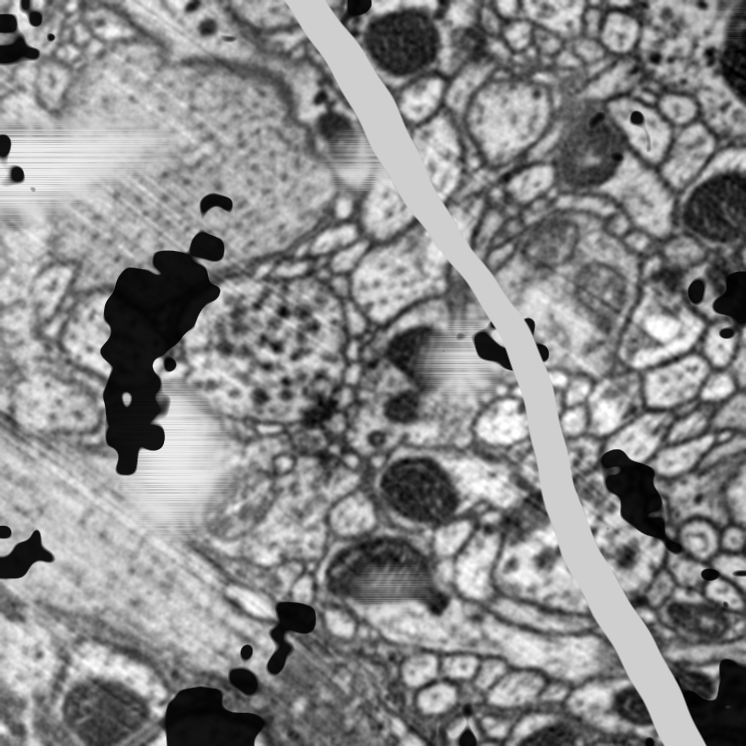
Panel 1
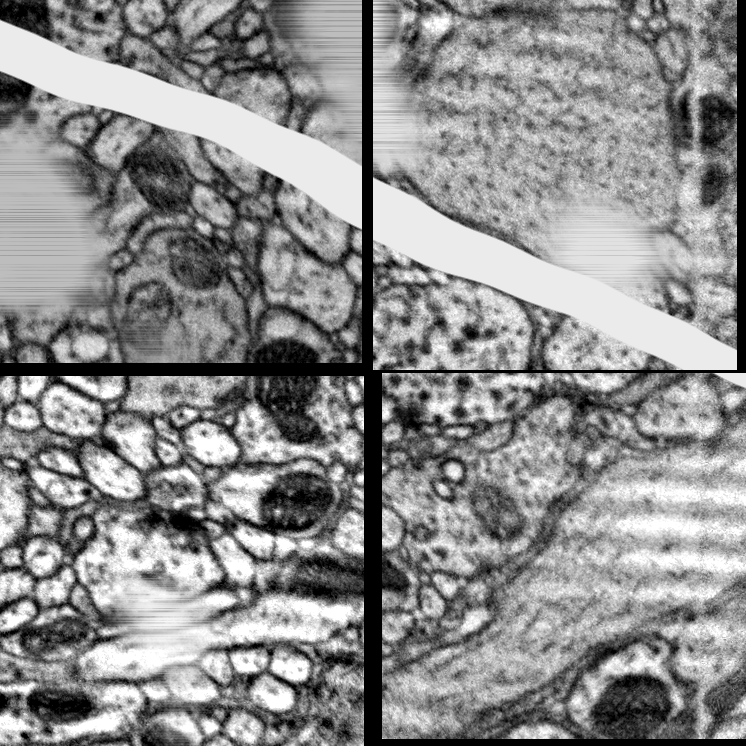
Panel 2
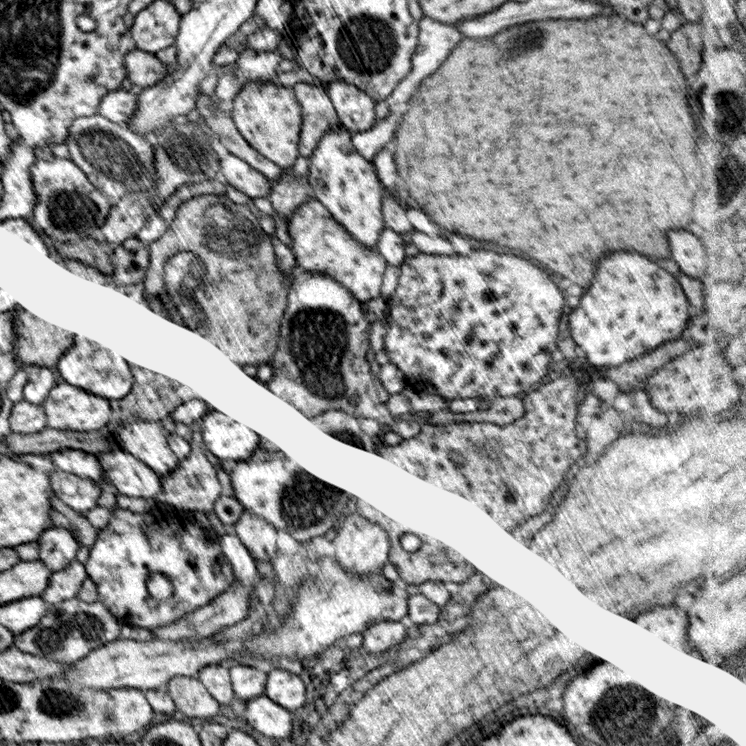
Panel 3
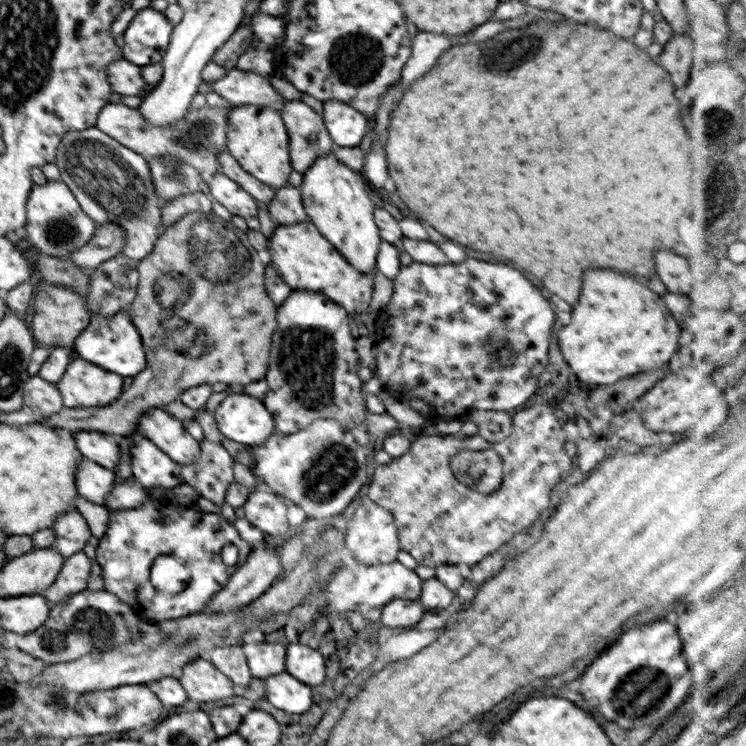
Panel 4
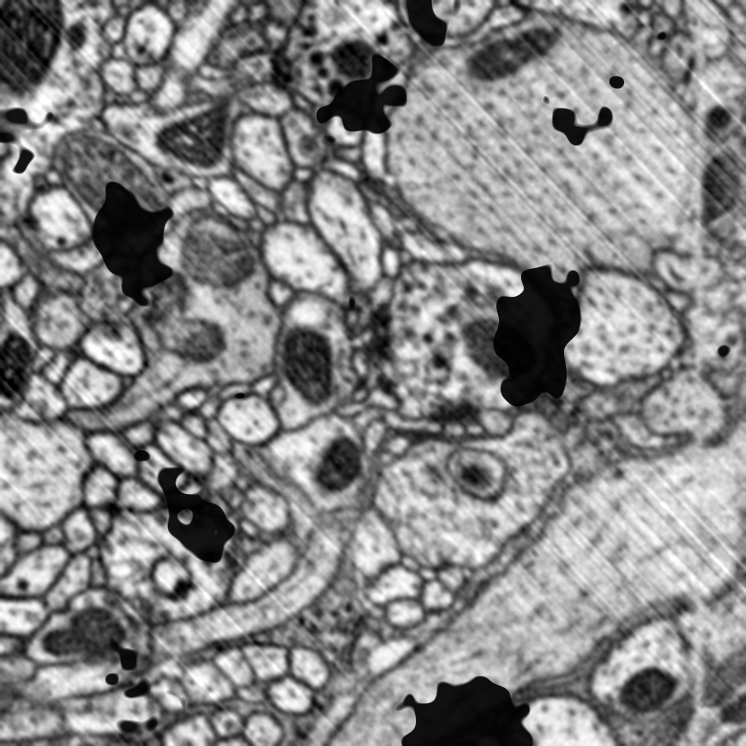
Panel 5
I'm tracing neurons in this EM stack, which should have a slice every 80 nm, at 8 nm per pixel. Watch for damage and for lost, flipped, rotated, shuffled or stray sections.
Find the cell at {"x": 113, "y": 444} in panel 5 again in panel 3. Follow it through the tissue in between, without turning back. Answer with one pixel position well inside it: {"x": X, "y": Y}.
{"x": 78, "y": 462}

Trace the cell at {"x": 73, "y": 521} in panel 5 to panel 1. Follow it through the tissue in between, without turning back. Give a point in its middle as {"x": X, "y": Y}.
{"x": 698, "y": 539}

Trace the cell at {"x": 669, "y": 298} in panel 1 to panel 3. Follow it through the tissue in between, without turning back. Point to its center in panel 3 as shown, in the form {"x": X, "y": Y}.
{"x": 96, "y": 362}

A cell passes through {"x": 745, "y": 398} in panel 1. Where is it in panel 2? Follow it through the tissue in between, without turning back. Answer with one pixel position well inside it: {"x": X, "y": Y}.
{"x": 4, "y": 443}

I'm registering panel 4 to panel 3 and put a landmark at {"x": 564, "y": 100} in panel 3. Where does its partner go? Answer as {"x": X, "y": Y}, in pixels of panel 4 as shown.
{"x": 556, "y": 112}

